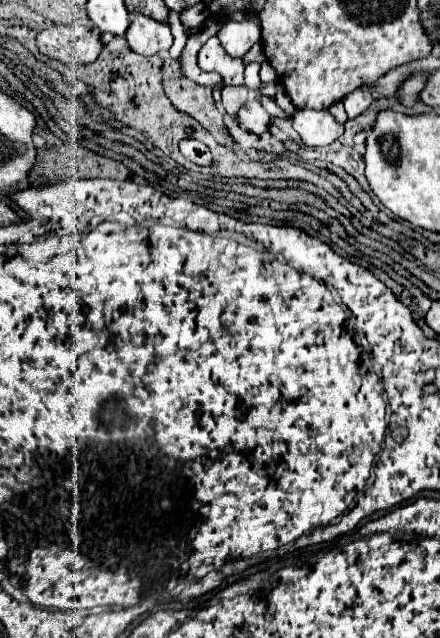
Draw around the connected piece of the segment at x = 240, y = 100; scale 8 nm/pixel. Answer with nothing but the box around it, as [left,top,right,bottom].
[222,85,248,119]

